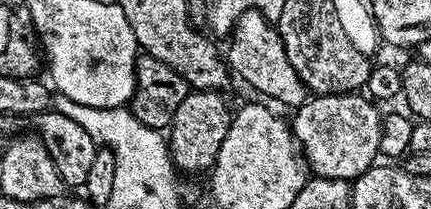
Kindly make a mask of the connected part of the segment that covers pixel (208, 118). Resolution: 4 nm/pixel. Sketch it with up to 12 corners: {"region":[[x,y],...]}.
{"region":[[191,91],[167,130],[182,173],[217,164],[233,113],[220,92]]}

